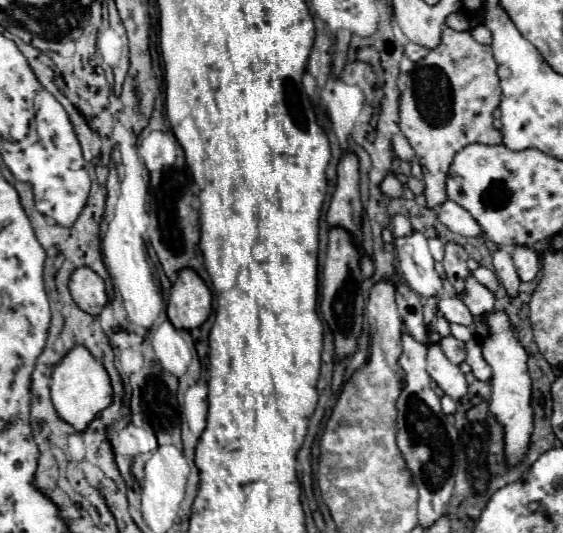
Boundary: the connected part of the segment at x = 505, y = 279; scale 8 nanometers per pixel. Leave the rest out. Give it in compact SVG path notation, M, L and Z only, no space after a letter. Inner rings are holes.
M498 248L494 254L492 254L492 264L494 264L494 270L502 282L502 286L506 288L508 296L516 296L518 294L518 284L520 284L520 278L516 274L516 268L514 268L514 262L512 262L512 256L506 248Z

